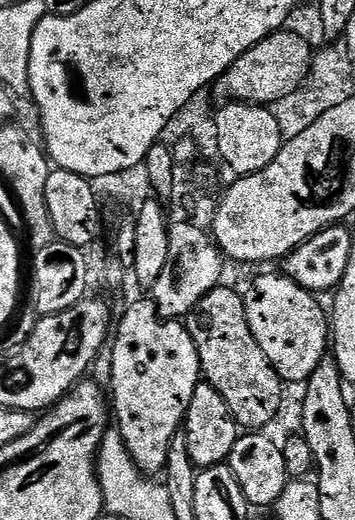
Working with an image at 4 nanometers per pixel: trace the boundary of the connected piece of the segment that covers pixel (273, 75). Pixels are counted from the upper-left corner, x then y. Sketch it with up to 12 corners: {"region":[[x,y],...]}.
{"region":[[298,32],[258,41],[214,84],[221,100],[280,105],[309,82]]}

